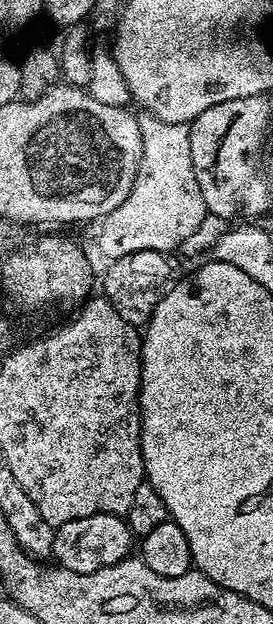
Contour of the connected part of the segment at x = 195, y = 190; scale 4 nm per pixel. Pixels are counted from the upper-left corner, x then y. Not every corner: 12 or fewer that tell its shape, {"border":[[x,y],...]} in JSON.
{"border":[[142,113],[135,184],[106,259],[173,252],[207,219],[186,124]]}

